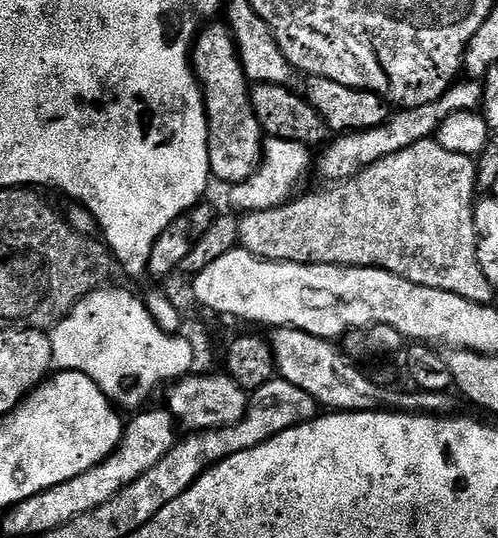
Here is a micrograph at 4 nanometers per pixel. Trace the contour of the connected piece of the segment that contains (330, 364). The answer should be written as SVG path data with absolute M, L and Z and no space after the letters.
M278 327L271 333L274 334L269 334L268 340L274 352L274 368L277 376L281 380L293 383L295 387L300 387L300 391L308 391L308 395L312 395L312 399L316 399L323 410L337 411L339 413L380 413L389 411L392 413L418 413L421 417L449 418L453 418L459 412L459 398L450 391L445 393L424 393L421 391L401 393L398 389L385 389L384 386L377 385L362 370L365 368L355 364L339 346L338 349L334 346L337 344L333 340L325 337L317 337L308 331L300 331L299 329L291 329L289 327Z

